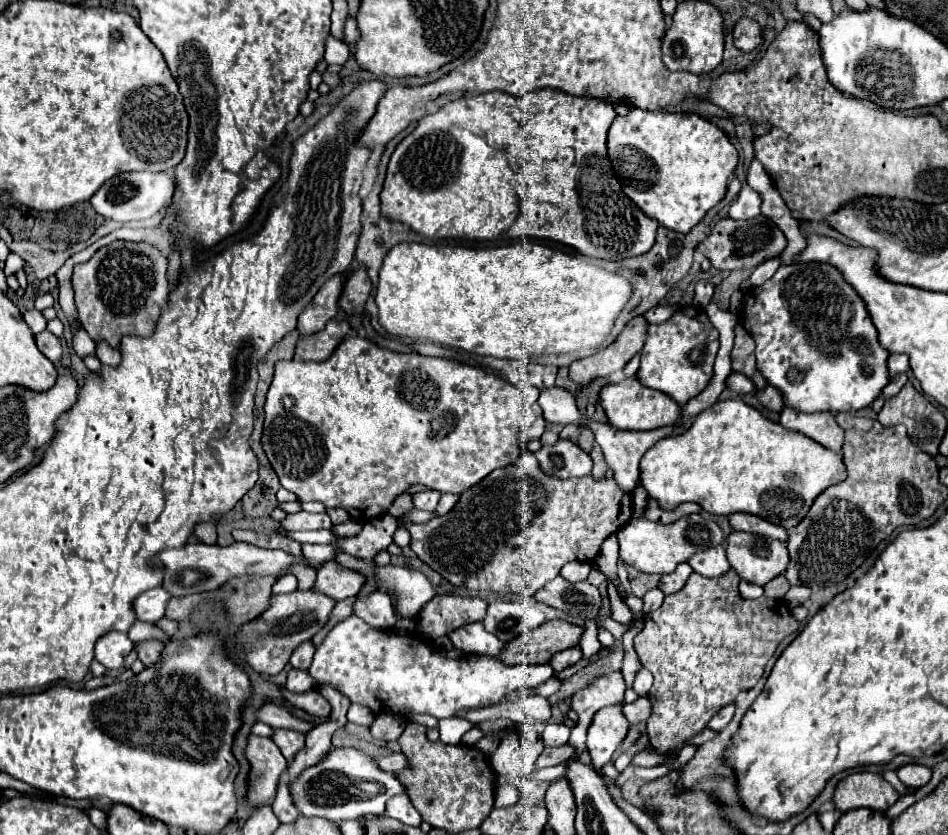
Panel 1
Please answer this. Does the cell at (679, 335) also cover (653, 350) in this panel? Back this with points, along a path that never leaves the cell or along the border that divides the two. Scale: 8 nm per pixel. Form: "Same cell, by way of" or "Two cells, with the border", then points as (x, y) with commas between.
Same cell, by way of (671, 352)

